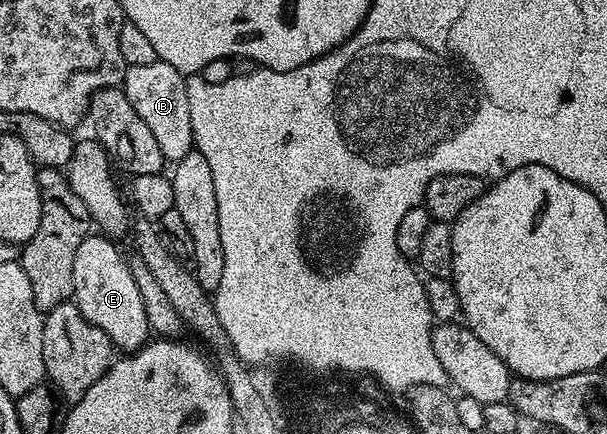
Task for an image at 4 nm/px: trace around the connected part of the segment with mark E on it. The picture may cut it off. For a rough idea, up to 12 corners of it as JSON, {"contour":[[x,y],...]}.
{"contour":[[90,233],[72,269],[72,302],[119,352],[152,329],[127,256]]}

